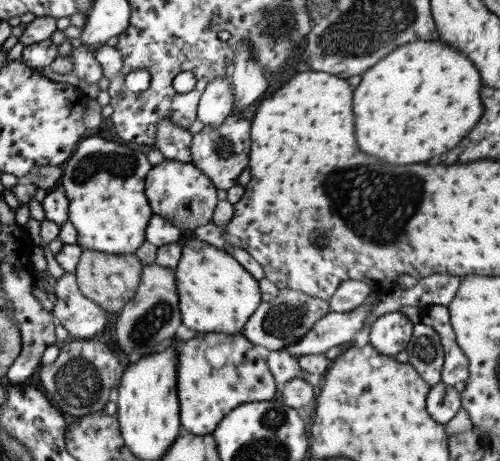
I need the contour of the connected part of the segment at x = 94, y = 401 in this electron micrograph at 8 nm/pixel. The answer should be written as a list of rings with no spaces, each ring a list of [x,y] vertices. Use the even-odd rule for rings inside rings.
[[[68,339],[59,344],[54,362],[40,365],[38,380],[61,414],[79,417],[104,407],[108,392],[117,386],[122,371],[116,354],[104,343],[96,339]]]

